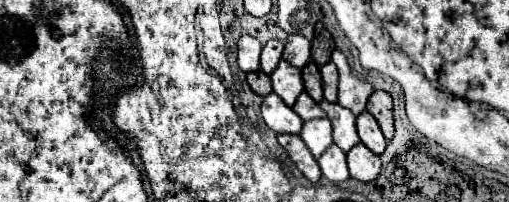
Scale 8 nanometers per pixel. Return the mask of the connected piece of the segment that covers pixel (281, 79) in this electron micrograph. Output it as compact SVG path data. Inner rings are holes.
M284 59L278 63L278 67L270 75L270 79L272 79L274 93L280 95L288 107L292 107L294 101L298 99L298 95L304 91L304 83L302 83L302 75L300 75L298 67L290 65Z

